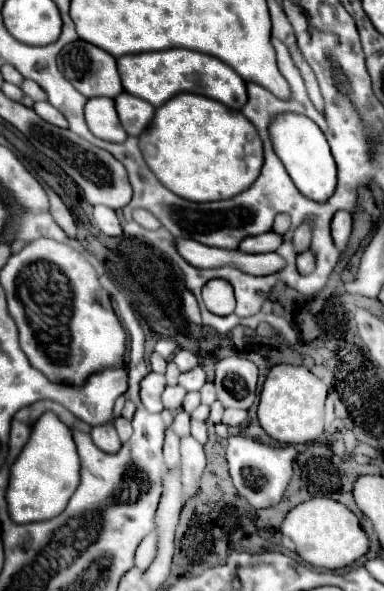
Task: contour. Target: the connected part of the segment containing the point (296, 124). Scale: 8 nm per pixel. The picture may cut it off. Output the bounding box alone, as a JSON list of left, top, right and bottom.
[271,112,337,202]

